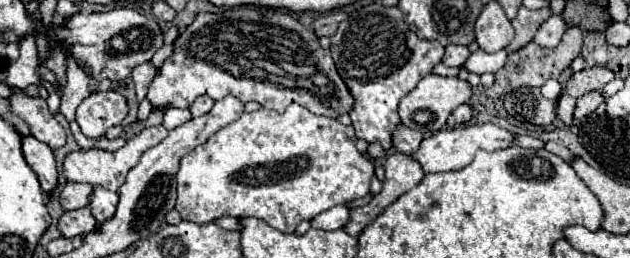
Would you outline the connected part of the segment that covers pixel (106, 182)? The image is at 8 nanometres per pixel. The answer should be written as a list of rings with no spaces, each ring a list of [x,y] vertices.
[[[155,126],[155,128],[143,128],[137,136],[129,138],[127,144],[123,148],[119,148],[117,152],[109,152],[109,150],[101,150],[101,148],[91,148],[91,150],[77,150],[77,152],[69,152],[65,156],[65,162],[63,162],[63,176],[69,180],[69,182],[87,182],[91,186],[103,186],[107,190],[113,190],[117,192],[121,188],[121,184],[125,182],[125,176],[127,172],[139,162],[139,156],[159,144],[163,138],[167,136],[167,130],[163,126]]]

